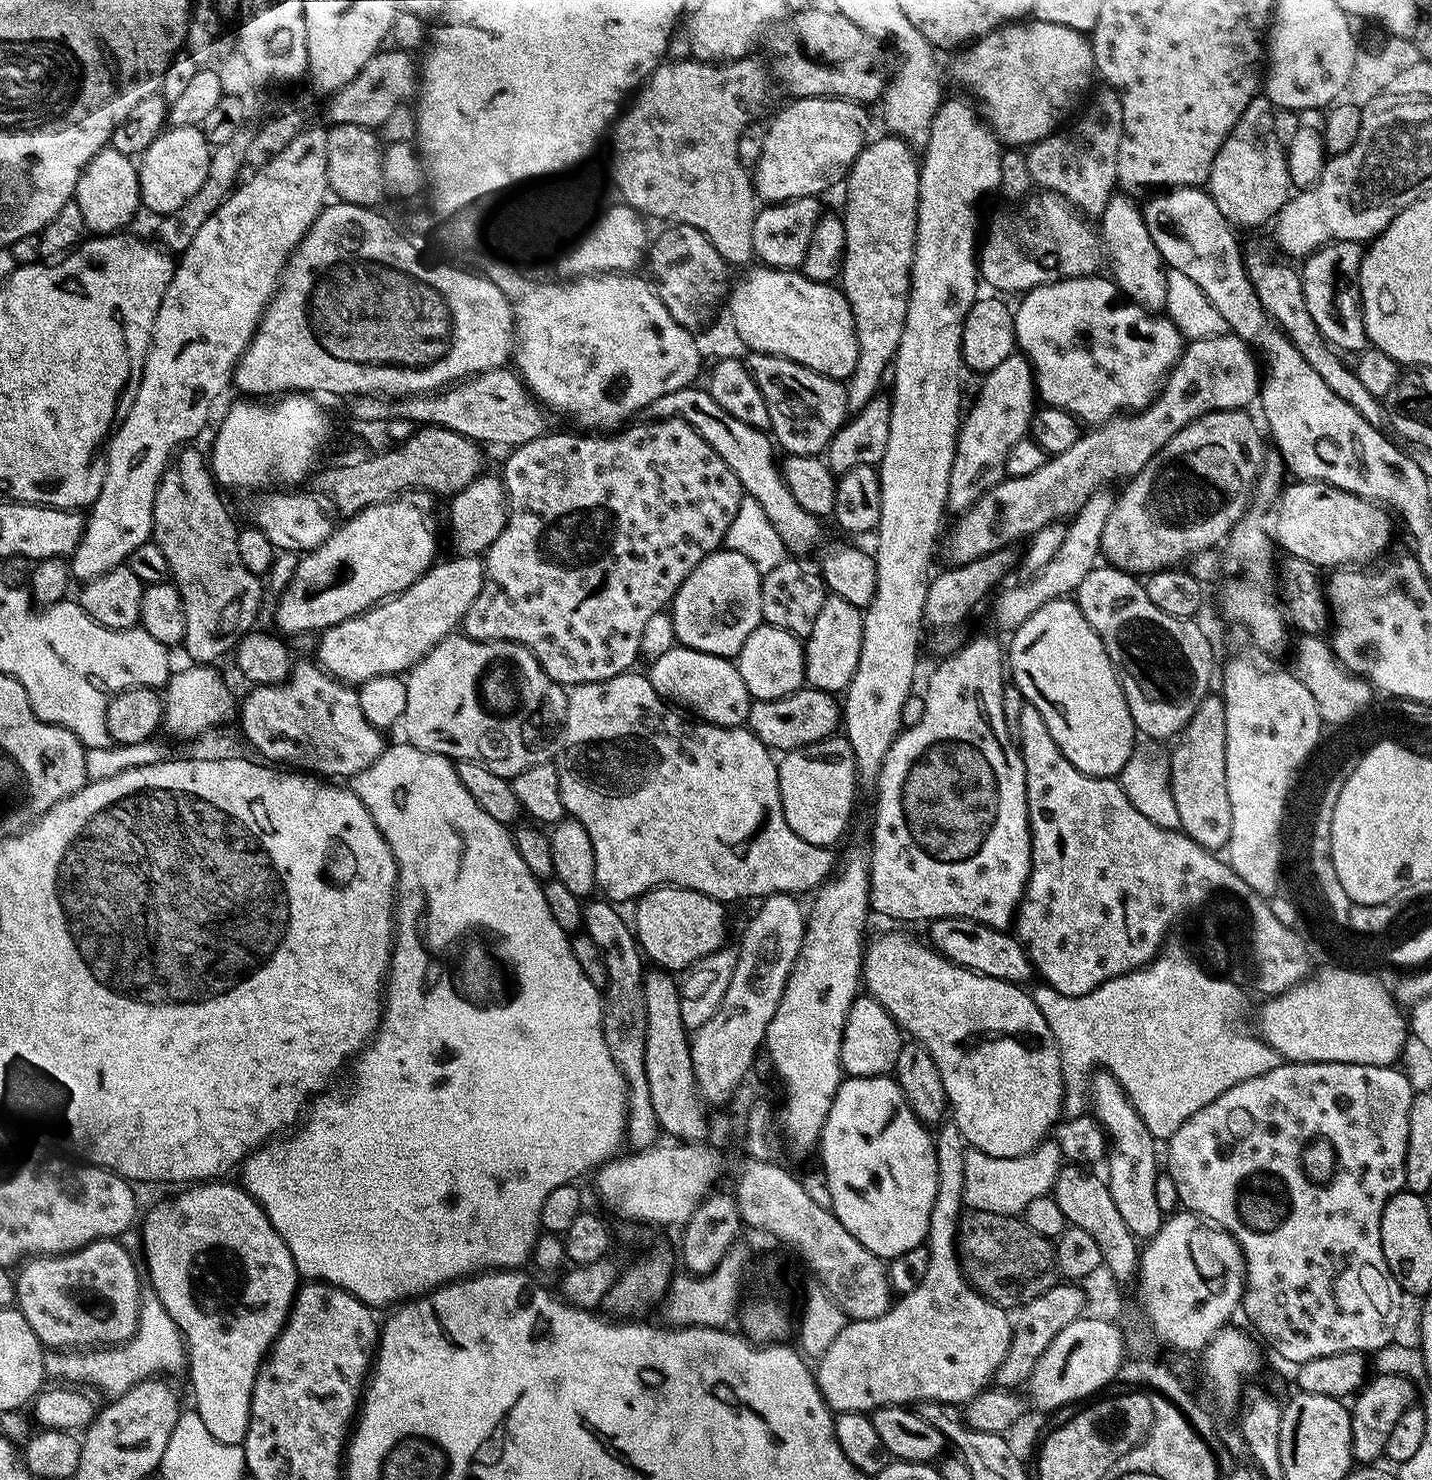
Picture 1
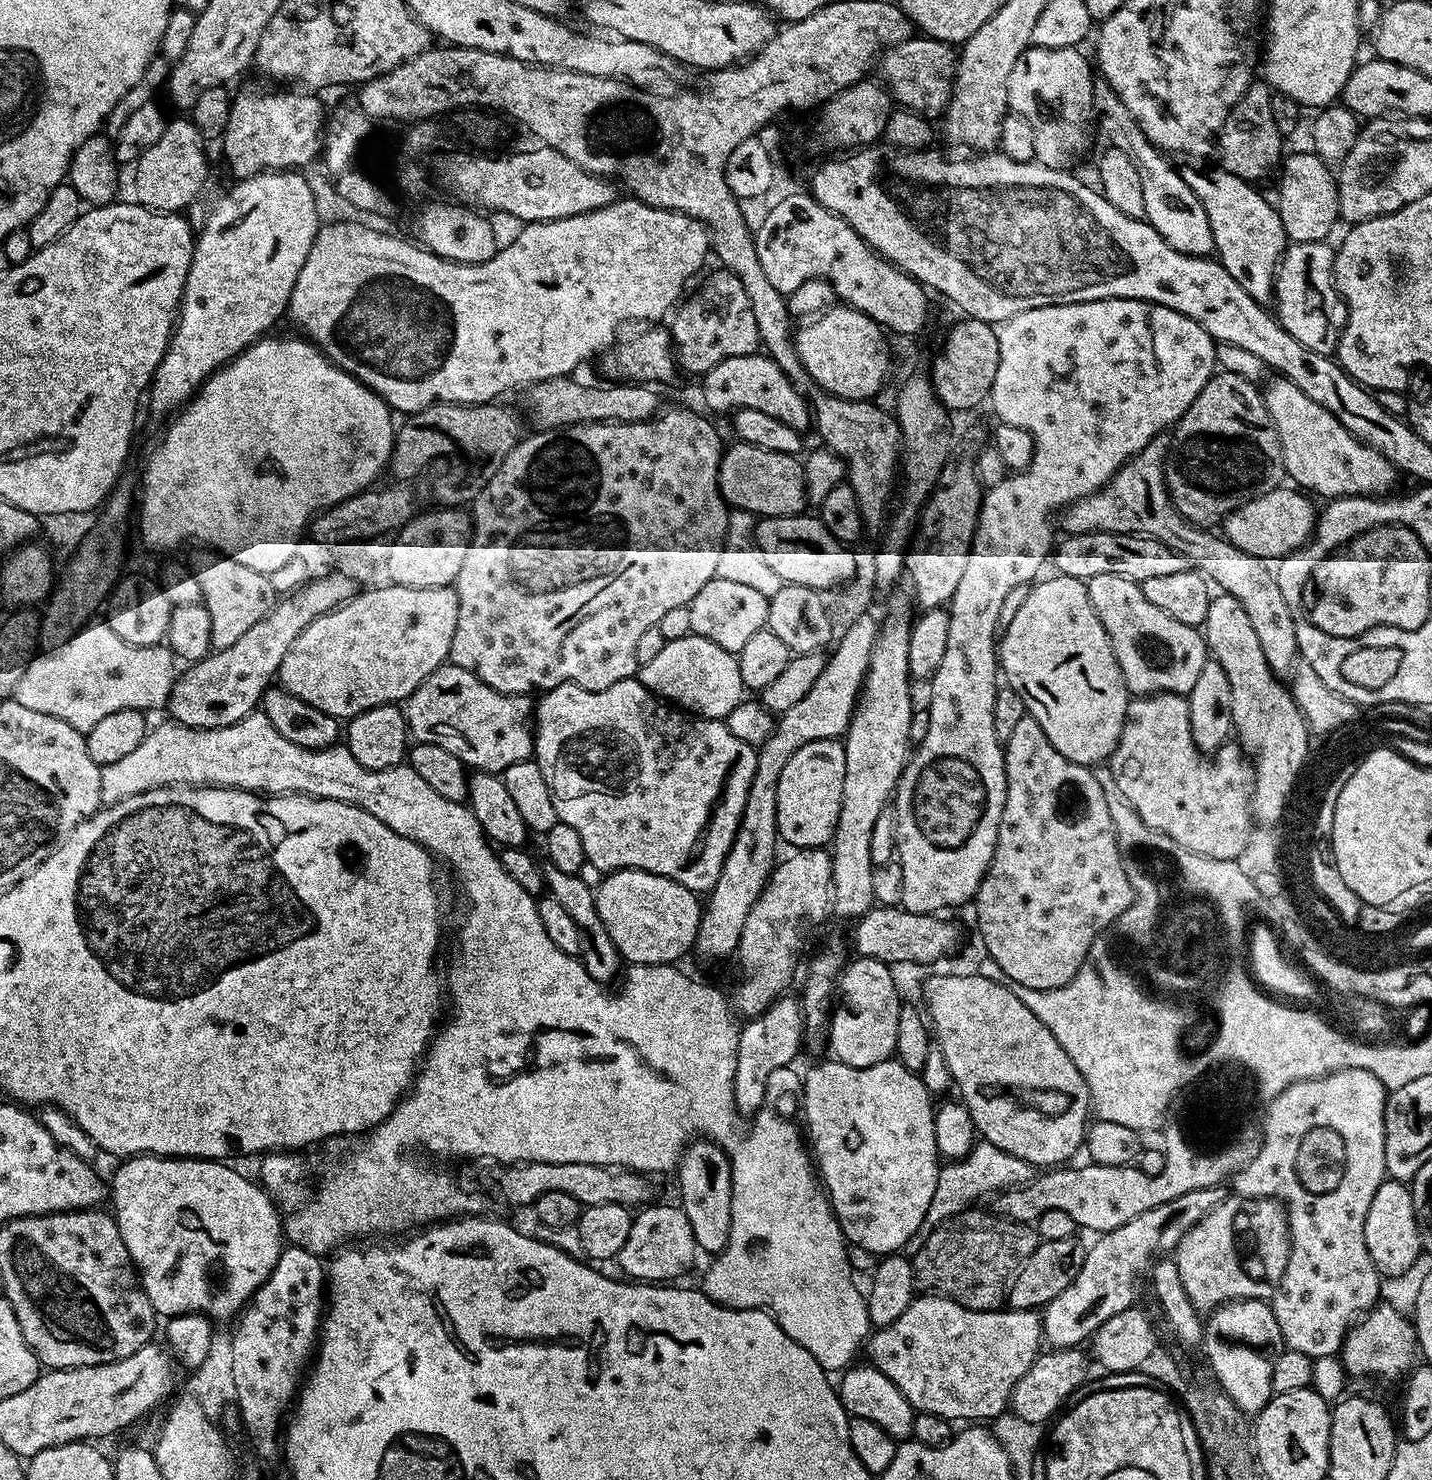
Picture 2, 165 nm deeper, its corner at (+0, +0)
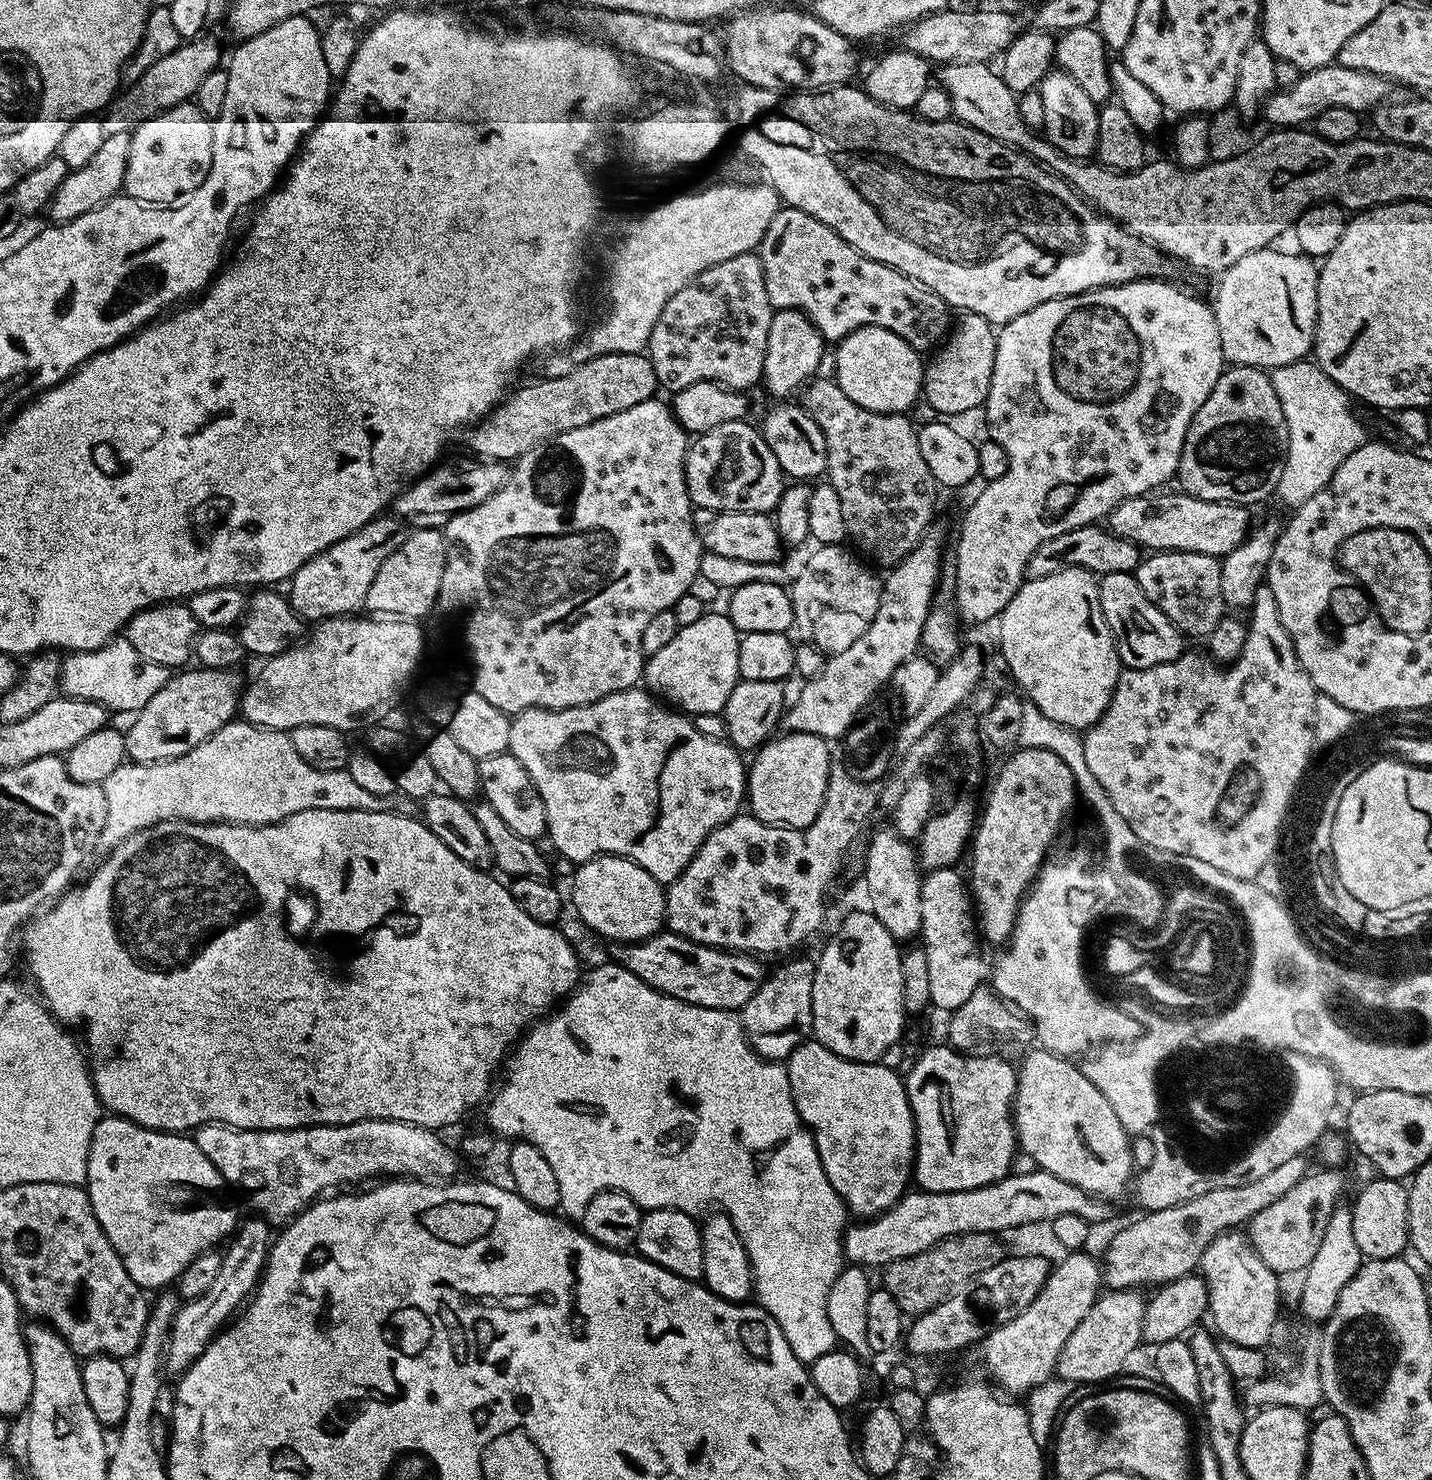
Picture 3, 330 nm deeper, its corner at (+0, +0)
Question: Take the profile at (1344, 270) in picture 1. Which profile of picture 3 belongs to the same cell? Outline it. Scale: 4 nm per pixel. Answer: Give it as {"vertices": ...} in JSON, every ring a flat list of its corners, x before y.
{"vertices":[[1269,246,1259,248,1253,252,1247,252,1242,258,1238,258,1238,262,1234,262,1234,266,1230,266,1225,272,1219,273,1216,284,1216,297,1210,300,1212,315,1216,317,1216,329,1218,330,1218,338,1225,361,1229,365,1239,366,1241,368,1259,368,1261,370,1271,370,1278,366,1286,366,1295,360,1303,360,1313,351,1314,337,1316,334,1316,278,1318,275,1318,264,1313,257,1305,256,1292,252,1275,252,1275,247]]}

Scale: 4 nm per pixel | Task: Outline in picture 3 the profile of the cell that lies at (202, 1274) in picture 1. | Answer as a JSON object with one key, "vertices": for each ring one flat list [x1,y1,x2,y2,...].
{"vertices":[[105,1115,94,1126,88,1155,86,1191,94,1214,114,1250,122,1258,130,1278,145,1290,163,1289,180,1275,204,1252,215,1249,219,1240,227,1241,238,1227,238,1215,228,1204,216,1201,216,1191,225,1187,218,1170,198,1150,195,1139,175,1131,156,1132,143,1128,124,1116]]}

